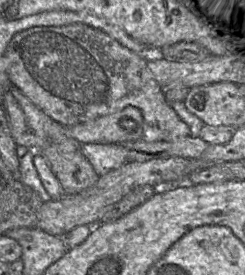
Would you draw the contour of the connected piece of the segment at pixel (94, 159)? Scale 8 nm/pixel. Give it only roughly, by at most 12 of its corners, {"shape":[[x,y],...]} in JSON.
{"shape":[[85,143],[81,152],[99,176],[128,162],[123,144]]}

